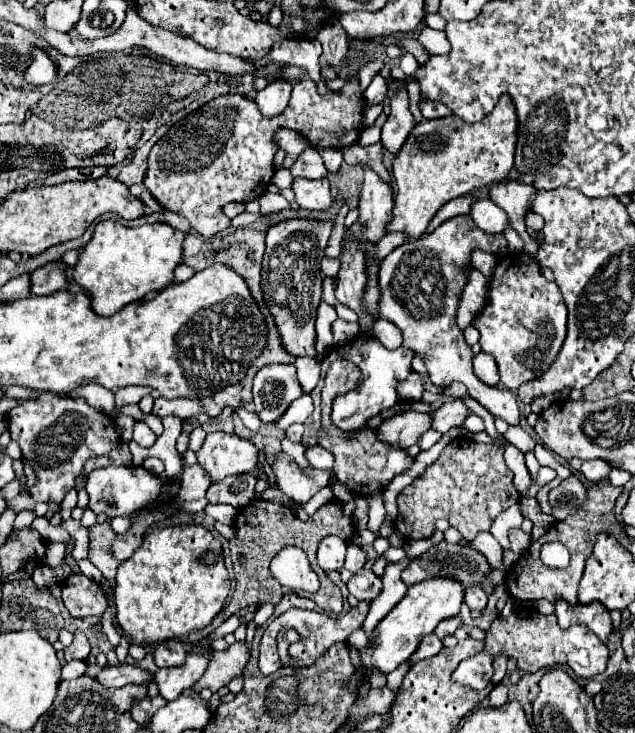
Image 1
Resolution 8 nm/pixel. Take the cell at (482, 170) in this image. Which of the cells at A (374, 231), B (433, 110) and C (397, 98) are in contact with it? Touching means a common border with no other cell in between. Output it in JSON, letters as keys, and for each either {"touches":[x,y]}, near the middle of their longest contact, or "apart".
{"A":{"touches":[393,206]},"B":{"touches":[438,117]},"C":{"touches":[406,139]}}

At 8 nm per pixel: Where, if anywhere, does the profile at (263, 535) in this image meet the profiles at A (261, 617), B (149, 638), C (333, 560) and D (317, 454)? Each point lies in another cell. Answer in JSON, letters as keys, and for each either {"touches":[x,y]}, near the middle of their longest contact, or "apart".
{"A":{"touches":[267,602]},"B":{"touches":[200,629]},"C":{"touches":[316,553]},"D":"apart"}

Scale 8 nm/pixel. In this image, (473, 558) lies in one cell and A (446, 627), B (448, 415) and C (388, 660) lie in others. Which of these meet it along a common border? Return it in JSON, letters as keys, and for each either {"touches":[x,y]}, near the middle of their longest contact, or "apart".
{"A":"apart","B":"apart","C":{"touches":[440,575]}}

